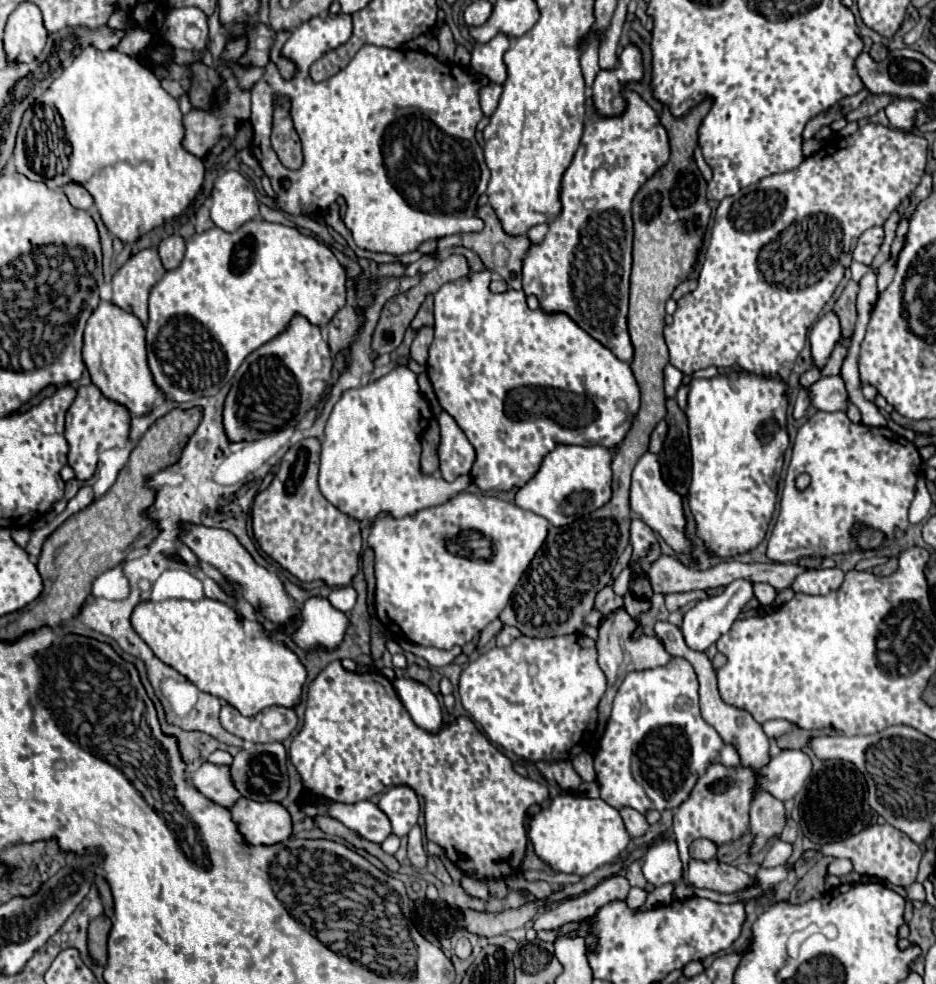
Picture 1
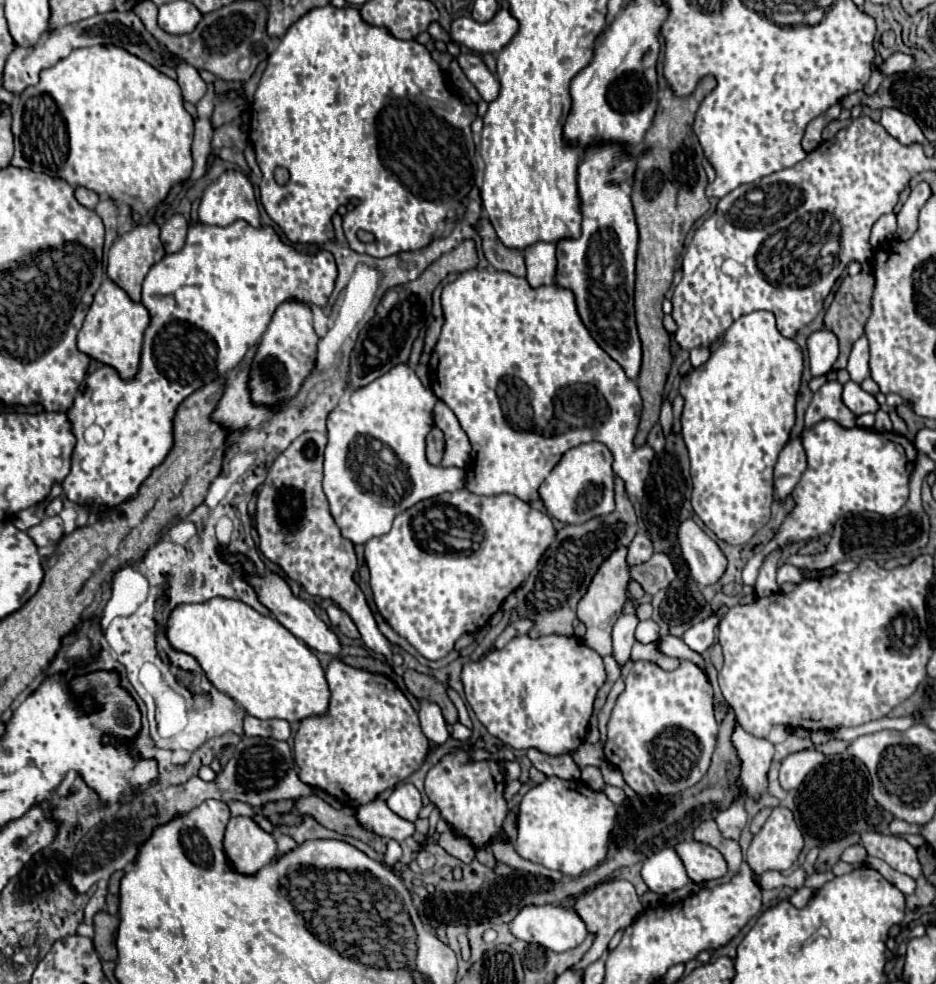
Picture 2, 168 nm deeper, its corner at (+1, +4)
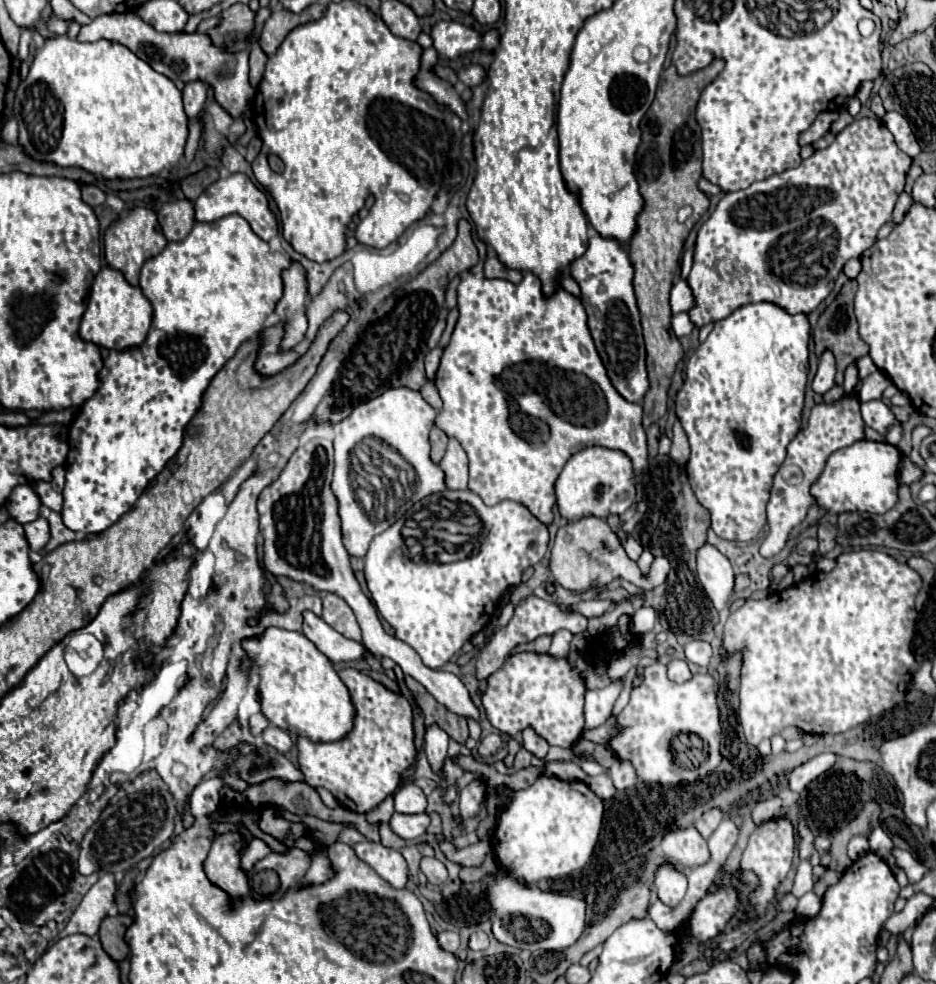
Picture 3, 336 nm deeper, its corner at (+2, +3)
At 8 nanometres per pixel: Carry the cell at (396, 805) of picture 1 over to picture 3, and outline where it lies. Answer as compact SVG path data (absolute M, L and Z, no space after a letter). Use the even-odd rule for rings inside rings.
M406 783L394 795L394 809L396 809L396 813L424 813L426 795L414 783Z

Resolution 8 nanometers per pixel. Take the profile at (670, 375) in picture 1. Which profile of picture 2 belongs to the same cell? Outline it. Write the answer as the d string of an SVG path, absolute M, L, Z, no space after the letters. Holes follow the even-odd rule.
M665 400L663 402L663 408L661 408L661 428L663 428L663 434L665 436L669 436L669 433L672 431L673 425L673 413L672 413L672 405L669 404L669 400Z

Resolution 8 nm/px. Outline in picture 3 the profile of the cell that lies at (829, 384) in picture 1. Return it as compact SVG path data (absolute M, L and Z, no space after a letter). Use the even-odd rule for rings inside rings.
M874 399L874 401L862 401L860 403L860 411L862 411L862 417L864 417L864 423L872 429L876 429L878 433L886 433L886 429L890 425L896 425L896 419L892 415L892 411L880 401L880 399Z

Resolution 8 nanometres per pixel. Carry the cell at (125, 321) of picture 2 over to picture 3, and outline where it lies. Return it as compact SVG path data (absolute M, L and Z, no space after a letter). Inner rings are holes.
M110 267L100 269L100 273L94 279L90 301L82 317L82 325L78 331L80 337L104 349L128 351L142 345L142 341L150 331L150 323L152 323L152 305L142 295L140 287L132 287L120 271L114 271Z

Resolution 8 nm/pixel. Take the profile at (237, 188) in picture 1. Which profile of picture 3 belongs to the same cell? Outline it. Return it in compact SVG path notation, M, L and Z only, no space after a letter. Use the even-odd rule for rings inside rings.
M230 173L224 179L214 181L196 201L194 201L194 211L196 211L196 221L202 223L212 223L218 221L222 217L228 217L230 213L238 213L240 217L244 217L252 231L264 239L270 241L272 237L278 235L278 223L276 217L272 215L272 211L268 209L268 197L264 191L260 191L258 187L254 187L254 183L244 175L244 173Z

